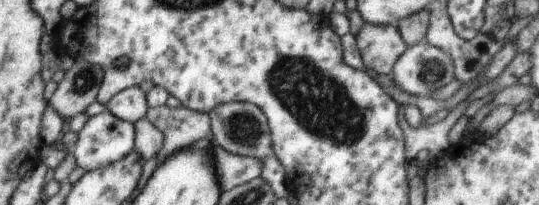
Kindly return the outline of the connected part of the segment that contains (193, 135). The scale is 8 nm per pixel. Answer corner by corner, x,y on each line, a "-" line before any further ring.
150,107
150,120
165,132
164,148
157,154
157,168
170,155
196,143
215,140
213,120
210,113
195,111
190,107

